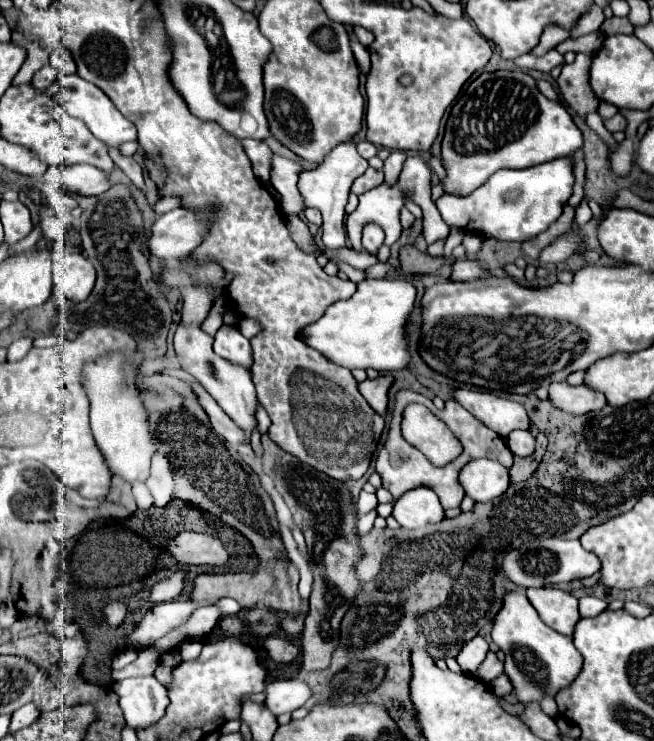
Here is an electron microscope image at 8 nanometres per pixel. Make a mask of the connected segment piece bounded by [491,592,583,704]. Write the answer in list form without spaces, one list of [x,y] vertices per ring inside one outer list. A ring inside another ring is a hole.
[[[509,592],[503,600],[503,608],[493,622],[493,642],[505,652],[505,674],[513,684],[517,700],[523,704],[541,702],[545,696],[555,696],[567,688],[581,672],[583,656],[573,646],[571,636],[563,636],[549,628],[531,606],[525,594]]]

